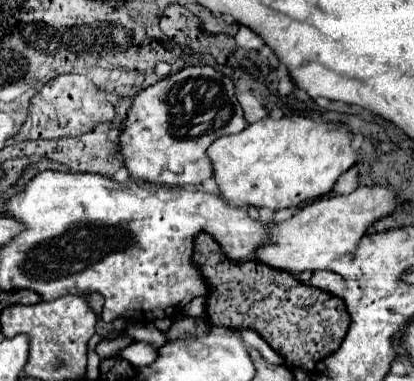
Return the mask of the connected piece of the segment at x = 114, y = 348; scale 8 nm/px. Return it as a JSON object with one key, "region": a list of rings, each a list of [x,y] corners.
{"region":[[[121,335],[121,337],[115,337],[115,339],[111,339],[111,341],[101,341],[101,343],[95,347],[95,351],[97,351],[97,355],[99,355],[101,359],[105,359],[105,357],[117,355],[119,349],[123,349],[123,347],[127,347],[127,345],[131,345],[131,343],[133,343],[131,337]]]}

